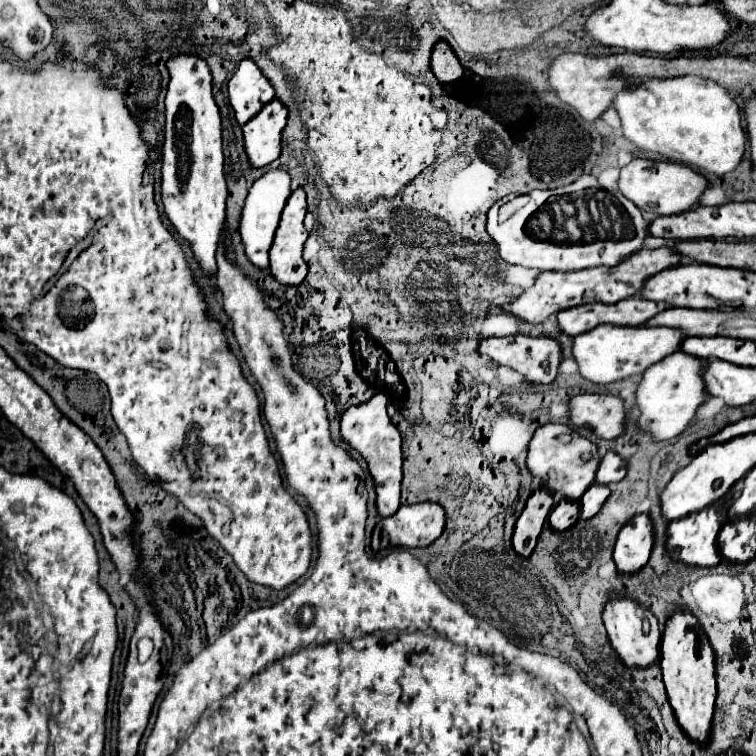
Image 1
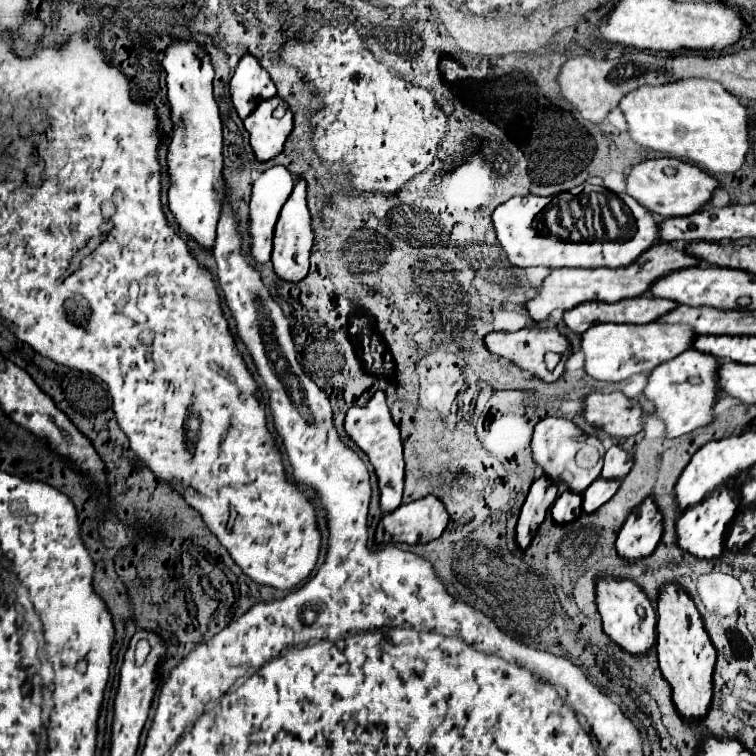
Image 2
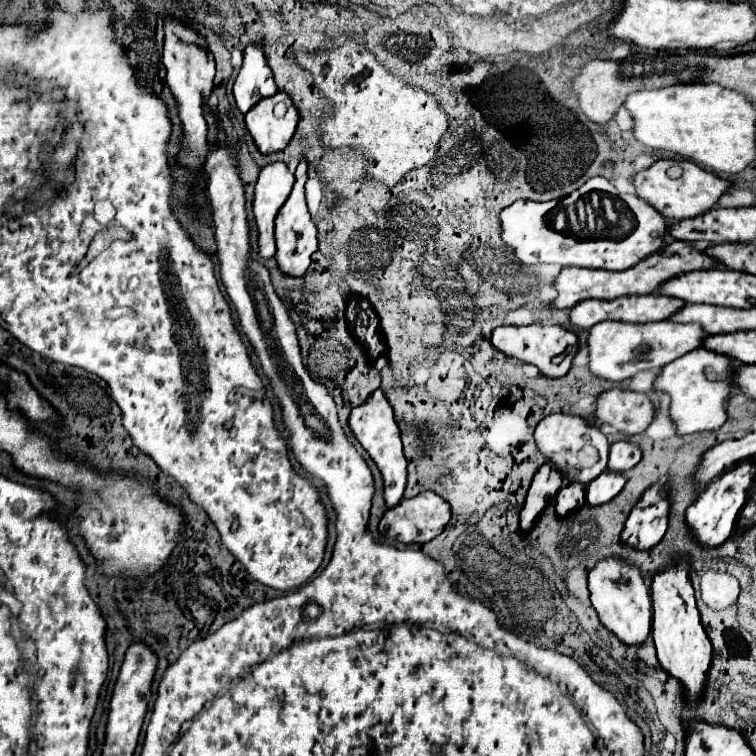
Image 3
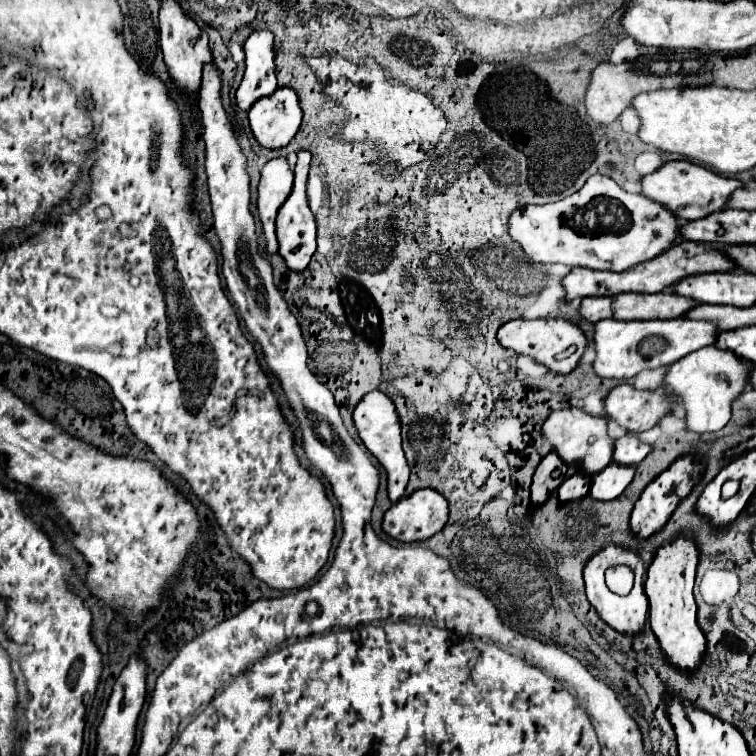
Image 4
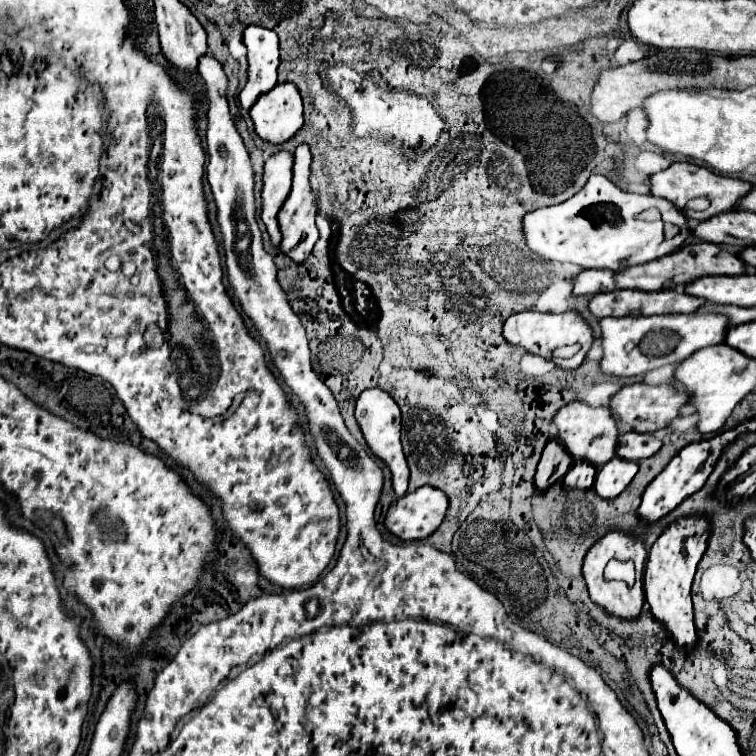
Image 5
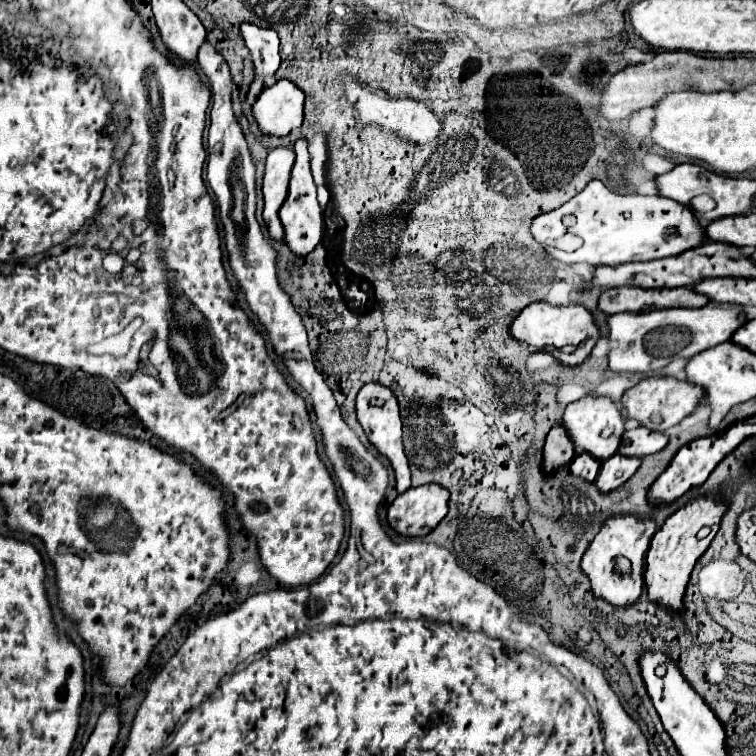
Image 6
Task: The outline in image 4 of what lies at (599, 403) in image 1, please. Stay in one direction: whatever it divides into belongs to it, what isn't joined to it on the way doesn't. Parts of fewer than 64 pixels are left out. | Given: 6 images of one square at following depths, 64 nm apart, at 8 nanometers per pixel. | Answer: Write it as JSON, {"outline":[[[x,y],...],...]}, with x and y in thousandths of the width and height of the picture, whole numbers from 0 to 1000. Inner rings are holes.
{"outline":[[[823,508],[810,513],[807,521],[799,526],[802,553],[817,558],[836,574],[860,569],[884,545],[886,534],[881,532],[876,513],[860,519]]]}

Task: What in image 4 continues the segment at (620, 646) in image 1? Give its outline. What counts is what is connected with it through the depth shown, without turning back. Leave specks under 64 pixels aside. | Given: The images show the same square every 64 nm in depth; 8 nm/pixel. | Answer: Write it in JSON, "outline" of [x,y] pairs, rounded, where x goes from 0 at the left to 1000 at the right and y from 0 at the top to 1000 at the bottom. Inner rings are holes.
{"outline":[[[802,722],[799,728],[794,728],[772,751],[772,770],[775,770],[775,786],[780,799],[786,802],[786,807],[791,810],[791,815],[815,836],[825,836],[828,841],[844,841],[852,828],[854,828],[854,817],[857,817],[857,788],[852,783],[852,743],[847,741],[847,735],[836,728],[825,728],[817,722]],[[810,749],[831,749],[839,757],[839,778],[833,786],[820,788],[812,786],[802,770],[799,770],[799,759],[804,751]]]}

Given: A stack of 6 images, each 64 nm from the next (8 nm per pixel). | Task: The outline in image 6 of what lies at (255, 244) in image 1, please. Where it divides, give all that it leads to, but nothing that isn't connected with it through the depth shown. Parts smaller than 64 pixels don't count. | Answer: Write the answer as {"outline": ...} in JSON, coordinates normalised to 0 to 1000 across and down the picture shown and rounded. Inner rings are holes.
{"outline":[[[362,196],[352,212],[352,230],[349,230],[349,280],[347,288],[354,299],[360,317],[373,317],[376,304],[368,288],[368,278],[381,259],[381,241],[389,217],[389,201],[384,196]]]}

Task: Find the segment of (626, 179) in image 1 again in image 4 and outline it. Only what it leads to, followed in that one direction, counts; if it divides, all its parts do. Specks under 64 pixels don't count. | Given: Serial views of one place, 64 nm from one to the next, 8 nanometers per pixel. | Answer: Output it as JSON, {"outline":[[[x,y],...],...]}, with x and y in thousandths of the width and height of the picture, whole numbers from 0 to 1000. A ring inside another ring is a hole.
{"outline":[[[910,212],[881,214],[862,230],[849,233],[847,241],[849,241],[852,259],[857,259],[860,265],[868,265],[870,270],[878,270],[899,291],[923,291],[929,286],[937,286],[939,280],[958,275],[966,257],[981,246],[971,235],[955,235],[955,233],[944,230],[942,225],[934,225]]]}

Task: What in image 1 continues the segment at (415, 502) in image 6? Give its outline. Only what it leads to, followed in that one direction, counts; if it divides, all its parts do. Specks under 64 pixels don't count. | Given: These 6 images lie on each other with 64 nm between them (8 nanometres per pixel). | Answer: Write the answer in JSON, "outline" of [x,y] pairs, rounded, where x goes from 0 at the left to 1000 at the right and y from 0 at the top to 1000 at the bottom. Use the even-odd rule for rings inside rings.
{"outline":[[[556,664],[556,667],[545,667],[545,669],[529,669],[529,675],[521,683],[505,685],[495,704],[492,704],[492,728],[503,730],[503,728],[513,728],[513,725],[524,725],[524,722],[537,722],[537,725],[561,725],[569,722],[577,712],[582,712],[585,701],[587,701],[587,675],[582,667],[574,664]]]}

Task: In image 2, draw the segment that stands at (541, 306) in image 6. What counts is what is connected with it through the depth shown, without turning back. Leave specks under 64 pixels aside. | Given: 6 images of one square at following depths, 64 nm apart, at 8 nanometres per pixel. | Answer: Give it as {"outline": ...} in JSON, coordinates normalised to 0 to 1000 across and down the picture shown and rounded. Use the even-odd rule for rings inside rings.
{"outline":[[[693,434],[693,437],[685,437],[685,439],[675,439],[675,442],[651,439],[651,442],[646,442],[646,444],[640,447],[640,452],[643,452],[646,466],[651,466],[651,468],[667,474],[667,476],[675,476],[675,479],[683,481],[685,487],[698,489],[704,497],[709,497],[709,500],[714,500],[714,503],[720,503],[720,505],[733,505],[733,503],[738,503],[738,500],[743,497],[743,492],[746,492],[746,476],[749,476],[746,468],[751,468],[751,463],[754,463],[754,455],[751,455],[749,444],[743,444],[743,442],[735,439],[735,437],[722,437],[722,439],[717,439],[717,437],[696,437],[696,434]],[[722,466],[743,468],[743,476],[735,481],[735,487],[733,487],[730,492],[728,492],[728,489],[722,487],[722,481],[720,481]]]}

